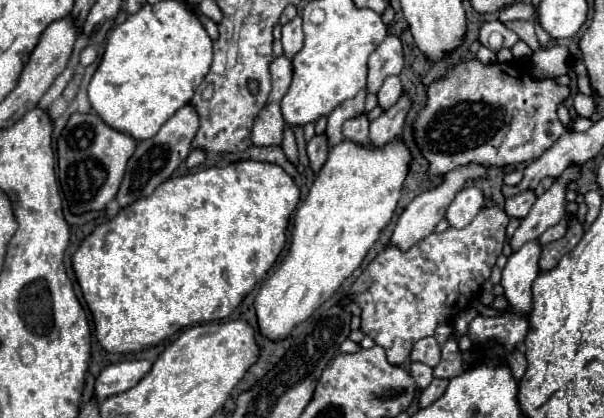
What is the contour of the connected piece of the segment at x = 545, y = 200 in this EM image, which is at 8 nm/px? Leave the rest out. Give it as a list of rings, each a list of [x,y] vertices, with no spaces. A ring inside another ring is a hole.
[[[569,166],[569,170],[565,170],[565,174],[561,174],[553,186],[537,198],[537,202],[533,204],[533,208],[529,210],[529,214],[521,220],[519,228],[515,230],[513,238],[509,240],[513,252],[517,252],[525,242],[531,242],[535,238],[539,238],[549,226],[555,226],[563,216],[565,216],[565,186],[575,180],[579,176],[579,168],[577,166]]]

